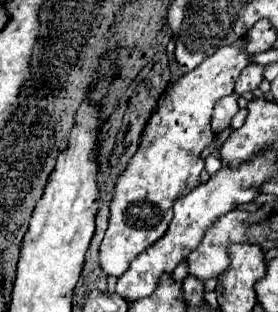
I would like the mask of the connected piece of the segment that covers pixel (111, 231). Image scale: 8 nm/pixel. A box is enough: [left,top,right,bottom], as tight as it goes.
[99,40,251,276]

